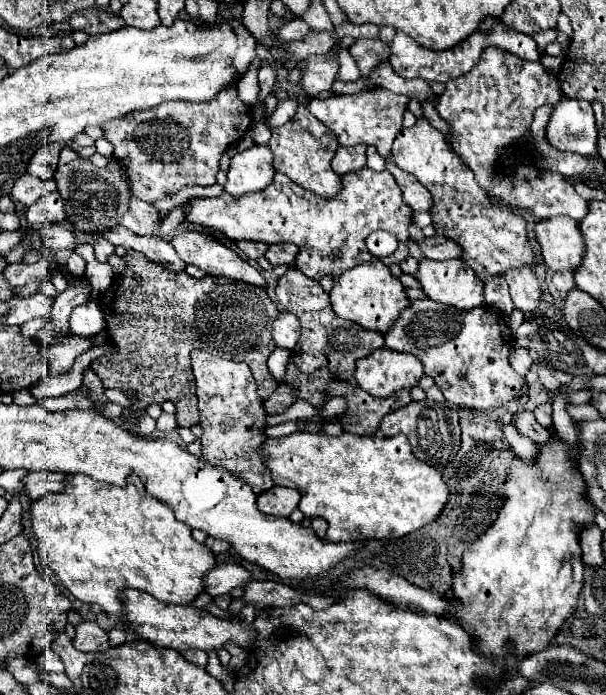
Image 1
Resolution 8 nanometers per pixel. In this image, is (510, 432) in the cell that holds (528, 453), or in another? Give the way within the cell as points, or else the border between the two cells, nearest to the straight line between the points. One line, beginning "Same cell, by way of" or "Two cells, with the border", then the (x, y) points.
Same cell, by way of (518, 443)

